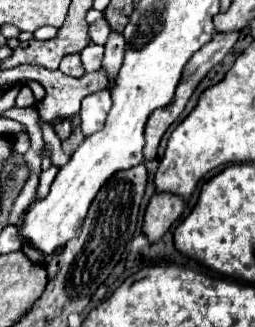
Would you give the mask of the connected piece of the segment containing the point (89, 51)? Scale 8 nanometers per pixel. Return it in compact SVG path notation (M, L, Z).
M88 44L84 48L84 52L80 54L82 56L82 64L84 64L84 70L86 72L94 72L102 66L102 54L104 54L104 46L96 46L96 44Z

